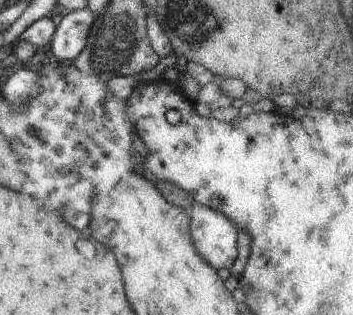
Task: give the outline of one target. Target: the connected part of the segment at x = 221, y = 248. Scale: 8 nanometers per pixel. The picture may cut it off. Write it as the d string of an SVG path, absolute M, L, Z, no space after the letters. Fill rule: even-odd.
M193 203L190 213L189 236L200 257L213 268L231 269L237 258L239 228L225 214Z

